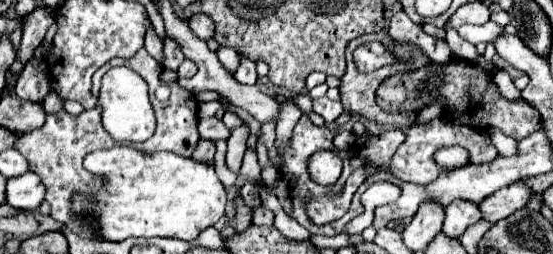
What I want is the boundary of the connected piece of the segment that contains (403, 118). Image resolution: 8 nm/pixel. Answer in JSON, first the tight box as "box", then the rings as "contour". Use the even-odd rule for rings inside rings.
{"box":[341,33,431,127],"contour":[[[371,33],[371,35],[361,35],[361,37],[357,37],[355,41],[351,41],[349,45],[347,45],[345,51],[346,58],[346,73],[343,75],[343,79],[341,79],[341,103],[343,103],[343,107],[345,107],[345,111],[349,113],[349,115],[361,115],[361,117],[365,117],[365,119],[371,119],[371,121],[377,121],[377,123],[383,123],[383,125],[395,125],[395,127],[409,127],[409,125],[413,125],[415,123],[415,119],[417,119],[417,111],[405,111],[405,113],[387,113],[387,111],[383,111],[377,103],[375,103],[375,91],[377,91],[377,87],[387,79],[387,77],[391,77],[391,75],[395,75],[395,73],[407,73],[407,71],[415,71],[415,69],[421,69],[421,67],[425,67],[425,65],[429,65],[431,61],[429,61],[429,57],[417,47],[417,45],[403,45],[403,43],[395,43],[391,37],[389,37],[389,33],[387,33],[387,45],[395,51],[395,55],[409,55],[411,57],[411,61],[409,63],[397,63],[397,65],[389,65],[389,67],[381,67],[381,69],[377,69],[377,71],[371,71],[371,73],[359,73],[357,71],[357,67],[355,67],[355,63],[353,60],[353,53],[360,45],[363,43],[367,43],[367,41],[371,41],[371,39],[377,39],[377,41],[381,41],[383,39],[383,33]]]}

